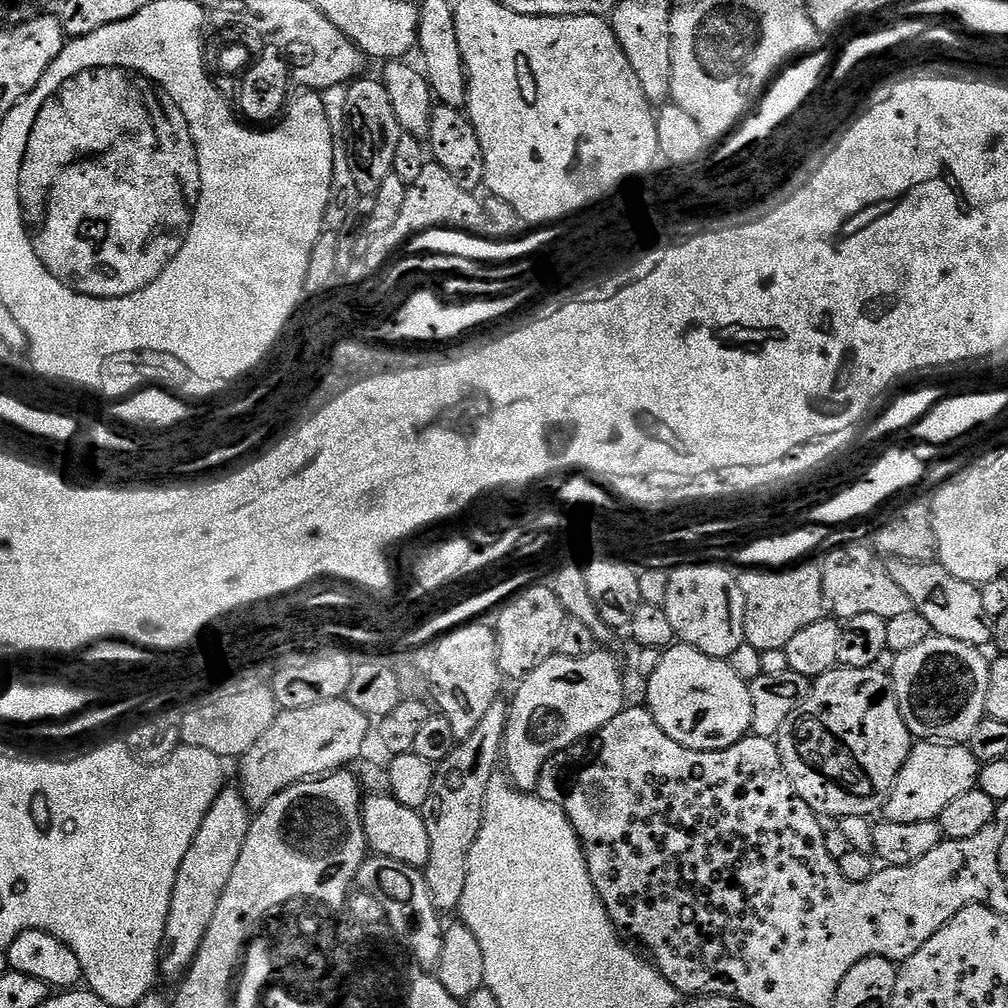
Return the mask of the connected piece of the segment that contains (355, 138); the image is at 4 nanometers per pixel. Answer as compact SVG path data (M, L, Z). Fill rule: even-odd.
M357 78L347 85L346 114L348 115L348 157L350 170L354 170L354 182L365 196L375 196L378 186L392 173L394 149L402 135L398 118L394 118L394 106L390 106L388 88L379 79Z

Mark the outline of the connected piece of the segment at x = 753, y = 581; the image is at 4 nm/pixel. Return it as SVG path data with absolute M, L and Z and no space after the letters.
M812 562L788 566L783 570L744 570L739 573L742 598L746 598L744 643L754 646L754 650L760 653L783 649L786 642L794 638L794 634L814 622L825 619L822 567L819 563L808 563Z

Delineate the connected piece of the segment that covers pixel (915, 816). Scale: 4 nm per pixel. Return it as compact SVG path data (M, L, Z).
M922 740L913 743L912 752L906 758L902 770L892 787L892 793L882 809L883 819L890 822L939 821L942 810L977 787L982 765L974 758L971 747L963 743L950 744Z

